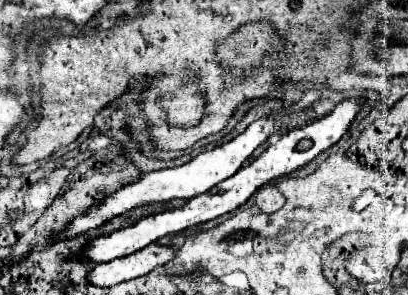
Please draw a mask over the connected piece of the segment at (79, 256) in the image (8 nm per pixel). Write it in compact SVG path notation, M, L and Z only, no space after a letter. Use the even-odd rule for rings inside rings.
M354 98L354 100L344 100L340 102L330 114L326 114L324 118L316 120L316 122L310 122L308 126L302 126L302 128L296 128L296 130L290 130L288 134L280 136L274 144L270 144L270 148L260 156L256 158L250 166L246 168L240 168L234 176L226 178L224 182L216 184L212 190L196 196L196 198L190 198L184 206L180 208L174 208L174 210L166 210L166 212L158 212L158 214L152 214L152 216L146 216L146 218L140 218L136 224L128 226L128 228L122 228L122 230L114 230L110 234L100 234L100 236L94 236L90 238L82 248L80 252L76 252L76 260L80 262L94 262L94 264L100 264L100 262L110 262L114 258L122 258L122 256L128 256L128 254L134 254L138 252L140 248L156 242L158 238L164 238L168 234L176 234L176 232L182 232L186 228L192 228L196 224L204 224L208 220L214 220L222 214L228 214L228 212L234 212L238 210L240 206L246 204L246 200L266 182L270 180L276 180L276 178L282 178L302 166L306 166L310 160L314 160L320 152L324 152L326 148L330 148L332 144L336 144L348 130L350 122L354 120L356 112L360 110L362 106L362 100L360 98Z

